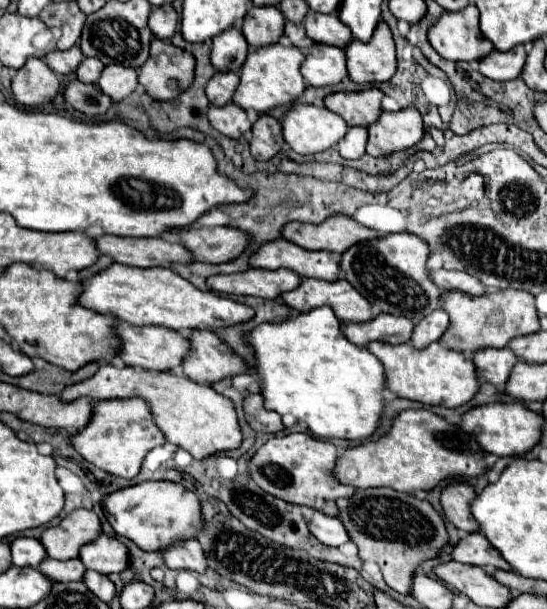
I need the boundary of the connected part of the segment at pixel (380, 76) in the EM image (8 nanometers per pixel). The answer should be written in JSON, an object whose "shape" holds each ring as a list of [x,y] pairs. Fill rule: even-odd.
{"shape":[[[380,21],[376,33],[368,43],[354,39],[346,47],[348,75],[354,83],[382,83],[390,81],[396,73],[396,47],[386,21]]]}

